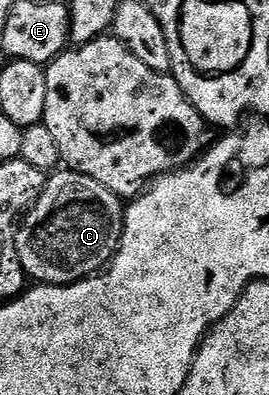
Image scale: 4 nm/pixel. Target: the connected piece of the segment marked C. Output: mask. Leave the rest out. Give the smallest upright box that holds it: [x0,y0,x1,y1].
[17,169,125,287]

